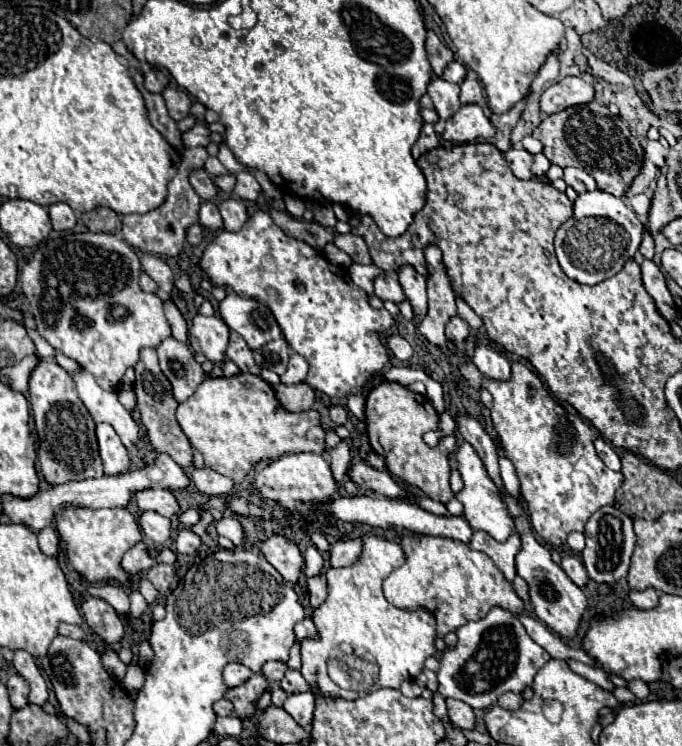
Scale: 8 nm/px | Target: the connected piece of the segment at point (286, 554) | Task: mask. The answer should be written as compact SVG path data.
M270 534L258 544L258 548L286 582L294 584L298 580L304 566L304 558L296 544L292 544L282 534Z

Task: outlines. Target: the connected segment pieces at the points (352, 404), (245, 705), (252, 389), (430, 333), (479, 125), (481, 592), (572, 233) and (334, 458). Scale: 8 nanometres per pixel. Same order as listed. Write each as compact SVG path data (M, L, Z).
M354 394L354 396L350 396L348 398L348 410L360 420L360 422L364 422L364 396L360 396L360 394Z
M260 674L252 676L250 680L246 680L242 686L236 686L236 688L228 688L226 690L226 698L234 704L234 712L238 718L246 720L246 718L252 718L256 714L254 710L254 700L268 688L268 680Z
M254 374L206 378L186 402L178 404L176 420L192 446L202 452L206 466L228 476L234 484L240 484L258 462L298 452L322 454L326 448L320 414L316 410L302 414L286 410L270 384Z
M428 246L426 248L426 262L428 262L428 270L430 270L430 276L426 280L428 314L424 318L424 332L422 334L434 346L456 350L456 346L444 334L448 318L452 318L452 314L456 314L456 300L454 300L450 278L446 274L444 264L442 264L440 248Z
M466 104L452 118L446 120L446 130L442 136L444 140L460 144L474 142L478 138L494 136L494 124L478 104Z
M422 536L404 538L402 548L406 562L384 580L384 596L398 608L410 610L424 606L430 610L438 620L440 638L464 626L464 620L484 618L492 606L512 610L514 614L520 614L526 608L526 602L516 594L512 582L496 570L496 564L486 554L470 550L464 542L442 536Z
M594 190L578 194L574 200L574 214L558 228L554 246L566 276L580 284L598 284L618 274L622 266L634 258L642 242L642 234L644 226L634 210L630 210L620 198Z
M342 440L336 448L330 448L330 466L338 484L342 484L348 464L350 464L350 446L346 440Z

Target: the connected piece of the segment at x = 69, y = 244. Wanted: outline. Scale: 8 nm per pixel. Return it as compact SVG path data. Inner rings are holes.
M52 232L44 242L42 246L38 246L36 254L32 256L30 262L26 262L26 266L20 270L20 286L22 286L22 292L24 296L28 298L28 304L30 304L30 312L34 314L34 320L36 320L36 330L38 334L48 340L58 352L74 358L80 366L84 366L84 370L88 370L94 380L104 388L104 390L116 390L118 384L120 384L120 378L124 376L124 372L130 368L130 366L136 366L138 362L138 350L146 348L146 346L152 346L156 348L164 338L170 336L170 324L164 316L164 310L162 310L162 304L158 300L156 294L146 294L138 288L138 272L140 272L140 260L136 256L136 252L120 238L120 236L114 236L114 234L94 234L94 232L84 232L84 234L76 234L76 232Z

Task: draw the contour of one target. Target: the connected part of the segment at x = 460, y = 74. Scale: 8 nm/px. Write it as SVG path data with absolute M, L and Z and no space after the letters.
M456 60L450 62L450 64L446 66L444 74L442 74L444 80L448 80L448 82L456 82L456 84L462 84L464 76L466 76L466 66L460 64L460 62L456 62Z

